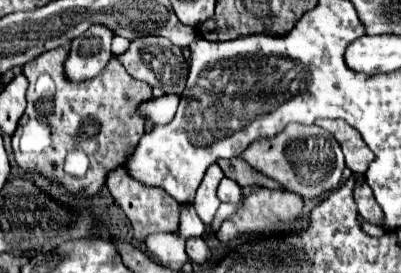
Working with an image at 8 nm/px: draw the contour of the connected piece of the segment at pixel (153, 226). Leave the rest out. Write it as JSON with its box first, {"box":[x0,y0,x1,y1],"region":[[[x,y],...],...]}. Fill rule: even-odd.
{"box":[106,168,178,242],"region":[[[124,168],[112,170],[110,172],[110,180],[106,178],[106,186],[110,186],[108,188],[110,194],[122,206],[124,214],[132,222],[136,240],[144,242],[146,234],[154,234],[154,232],[176,232],[178,230],[178,204],[176,204],[176,200],[168,198],[168,194],[164,194],[164,190],[152,188],[152,186],[148,188],[148,186],[132,180],[130,174]]]}

